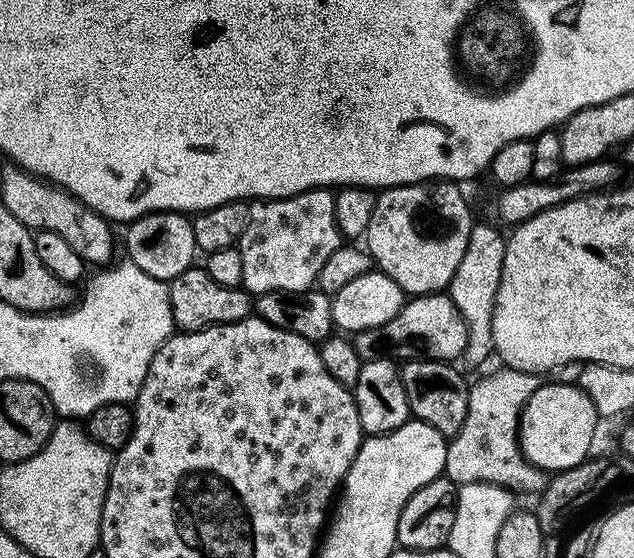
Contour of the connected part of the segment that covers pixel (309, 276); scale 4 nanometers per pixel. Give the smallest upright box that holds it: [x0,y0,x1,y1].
[238,189,342,295]

